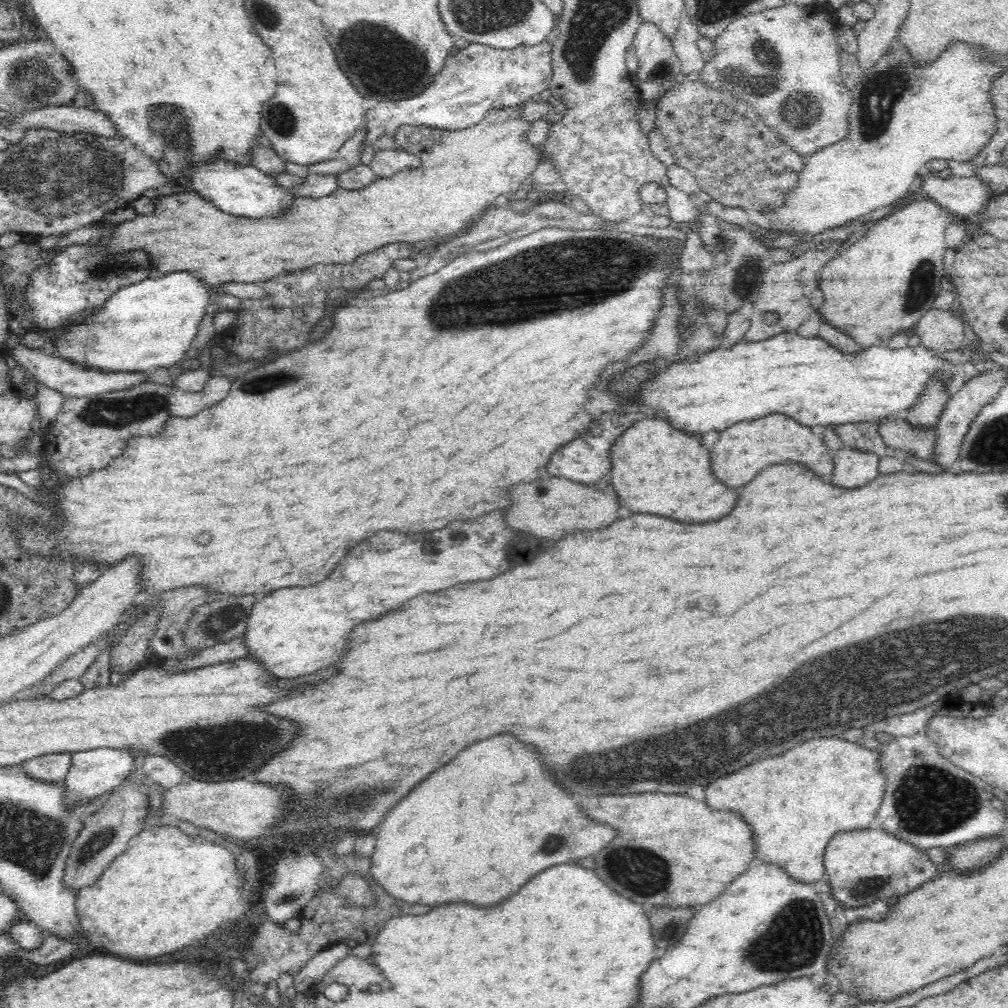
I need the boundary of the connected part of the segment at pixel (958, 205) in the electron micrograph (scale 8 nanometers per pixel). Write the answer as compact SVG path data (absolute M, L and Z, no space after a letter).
M931 172L924 176L920 190L960 218L978 214L984 204L992 205L994 198L1002 194L976 176L941 178Z

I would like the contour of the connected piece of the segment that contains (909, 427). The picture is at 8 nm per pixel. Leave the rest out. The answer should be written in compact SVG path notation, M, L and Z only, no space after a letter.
M904 415L894 416L880 422L880 435L890 448L904 450L924 460L930 460L934 442L936 442L936 427L916 429Z

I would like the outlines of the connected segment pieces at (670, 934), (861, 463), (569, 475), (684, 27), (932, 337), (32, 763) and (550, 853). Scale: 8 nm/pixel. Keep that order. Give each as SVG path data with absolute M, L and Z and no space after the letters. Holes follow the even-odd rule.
M692 907L680 908L680 910L652 908L648 912L650 922L652 922L652 934L656 938L655 955L657 957L661 957L668 948L681 939L695 911L696 908Z
M844 446L832 452L834 472L832 483L842 488L858 488L872 482L878 475L880 457L876 453Z
M604 414L600 420L596 420L590 428L590 432L586 432L584 436L576 438L572 444L568 446L562 446L550 460L548 464L548 472L552 476L560 476L565 479L570 479L577 483L585 485L592 485L594 482L598 482L601 478L604 478L606 474L610 474L612 470L612 459L610 459L610 450L612 450L612 444L614 440L624 432L628 430L632 424L628 426L622 426L622 428L616 428L612 426L610 422L610 416Z
M684 10L679 18L679 27L673 41L673 49L682 65L680 79L697 76L704 65L700 49L698 49L698 29L692 23L692 17Z
M932 307L916 324L914 333L920 337L922 345L926 346L927 349L933 350L933 352L937 354L950 350L958 350L958 348L965 344L963 319L957 316L953 310L949 309L943 310Z
M72 753L46 754L24 762L22 770L36 779L62 783L70 771L71 763Z
M500 734L500 736L492 736L486 740L480 740L476 744L470 744L468 748L464 748L462 752L458 752L458 756L448 762L446 766L440 766L436 772L428 774L404 800L400 800L384 818L384 822L376 828L376 846L372 856L370 857L371 872L376 879L376 883L382 885L386 894L392 895L394 898L406 902L418 902L418 904L444 904L444 902L470 902L476 906L490 906L496 904L504 898L508 898L510 894L518 892L532 876L536 876L538 872L556 866L556 864L564 864L564 862L574 862L592 854L598 854L602 848L606 848L614 838L616 838L616 830L606 826L606 824L598 824L592 818L584 816L584 810L574 802L572 794L568 794L562 786L558 786L558 782L554 780L554 776L544 768L542 764L542 756L532 750L526 744L520 744L520 740L516 740L516 736L512 734ZM418 846L424 848L424 858L422 862L426 864L418 864L412 866L412 862L418 862L422 856L422 848L416 850Z

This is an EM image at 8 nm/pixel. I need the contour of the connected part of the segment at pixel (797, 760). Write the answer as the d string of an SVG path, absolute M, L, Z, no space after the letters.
M834 736L808 740L808 742L804 742L804 744L796 746L796 748L790 748L788 752L784 752L784 754L780 754L780 756L756 760L756 762L752 762L750 766L740 768L738 772L732 772L732 774L728 774L728 776L718 778L716 782L712 782L712 784L706 788L705 800L710 804L710 808L714 808L714 810L734 810L734 812L740 812L740 814L744 816L744 820L746 820L746 822L752 826L752 830L754 830L756 852L758 852L760 856L768 858L766 862L774 862L774 864L778 864L778 866L784 868L785 872L792 877L792 879L796 879L796 881L802 883L812 884L817 880L826 878L824 865L825 848L837 832L868 829L877 825L878 808L880 808L880 804L882 804L883 797L885 796L884 792L887 782L886 776L883 774L881 766L879 766L881 762L880 756L881 754L879 754L877 750L865 748L859 741L848 742L848 740L844 740L844 738Z

